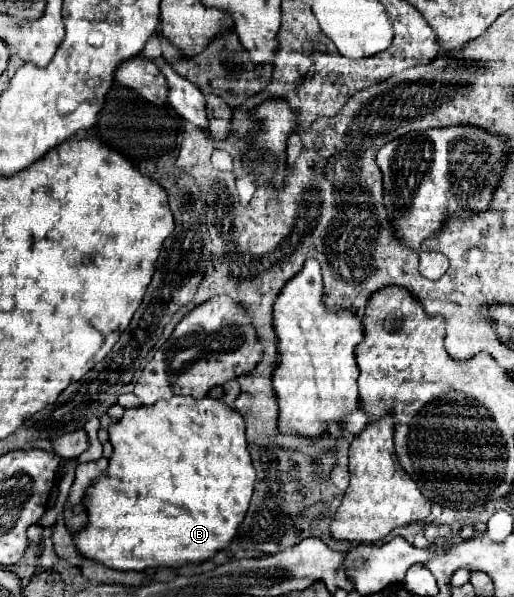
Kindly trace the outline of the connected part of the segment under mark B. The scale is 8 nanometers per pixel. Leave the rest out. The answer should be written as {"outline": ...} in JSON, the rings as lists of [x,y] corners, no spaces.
{"outline":[[[171,397],[171,399],[159,399],[155,405],[143,405],[137,409],[127,409],[125,415],[109,427],[109,439],[113,445],[113,455],[109,459],[109,469],[107,475],[95,479],[87,487],[87,513],[89,513],[89,523],[87,527],[75,535],[75,547],[89,559],[101,561],[103,565],[111,569],[133,569],[133,571],[143,571],[147,567],[179,567],[183,563],[201,563],[209,557],[213,557],[219,549],[225,549],[239,523],[245,517],[245,511],[249,507],[249,499],[253,495],[253,483],[255,483],[255,469],[251,465],[251,455],[247,449],[247,437],[245,437],[245,419],[229,407],[221,399],[213,397],[203,397],[203,399],[193,399],[193,397]]]}

